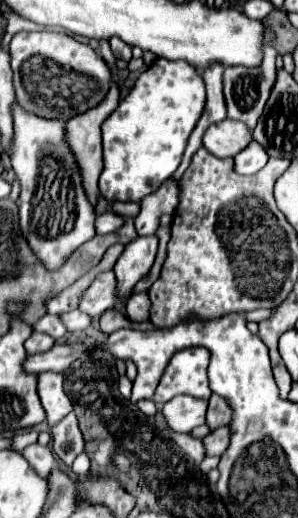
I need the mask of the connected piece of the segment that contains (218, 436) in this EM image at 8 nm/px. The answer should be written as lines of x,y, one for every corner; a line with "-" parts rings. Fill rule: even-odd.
220,427
220,429
214,429
210,431
202,441
204,441
204,449
206,449
206,455
208,457
214,457
214,455
222,455
224,449
228,447
228,437
230,437
230,431
228,427

